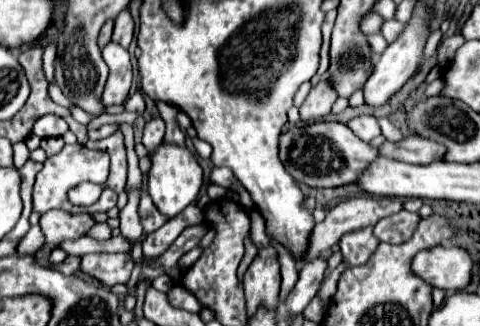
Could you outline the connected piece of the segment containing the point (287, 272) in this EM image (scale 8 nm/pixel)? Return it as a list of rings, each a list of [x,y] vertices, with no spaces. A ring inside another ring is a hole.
[[[271,241],[273,243],[273,247],[277,249],[277,253],[279,253],[279,263],[281,263],[281,293],[279,293],[279,303],[283,303],[285,301],[285,297],[293,291],[293,287],[295,287],[295,283],[297,283],[297,275],[299,275],[299,265],[295,263],[295,259],[289,255],[289,251],[283,247],[283,245],[279,245],[279,243],[275,243],[275,241]]]

